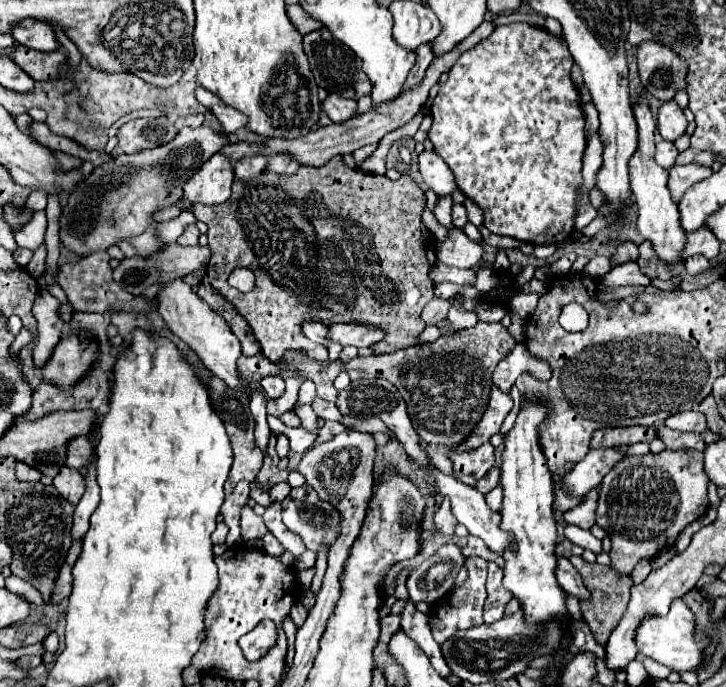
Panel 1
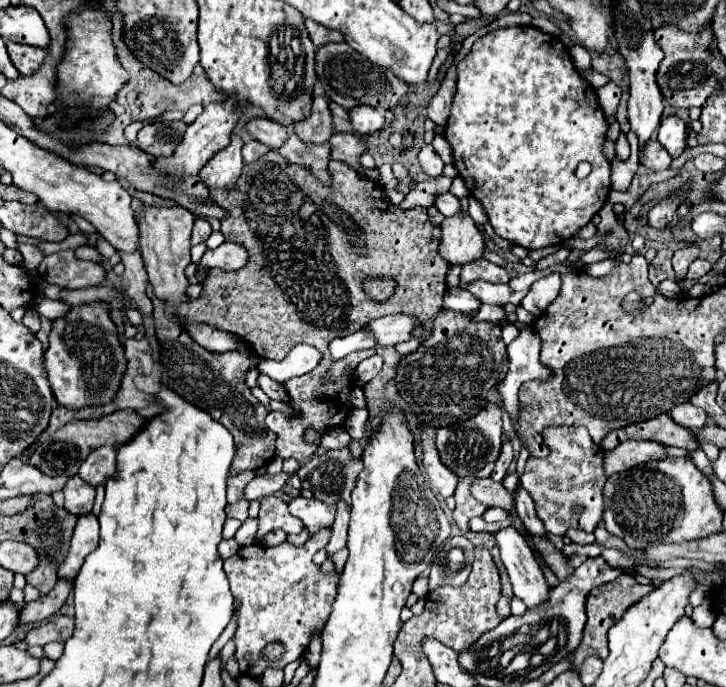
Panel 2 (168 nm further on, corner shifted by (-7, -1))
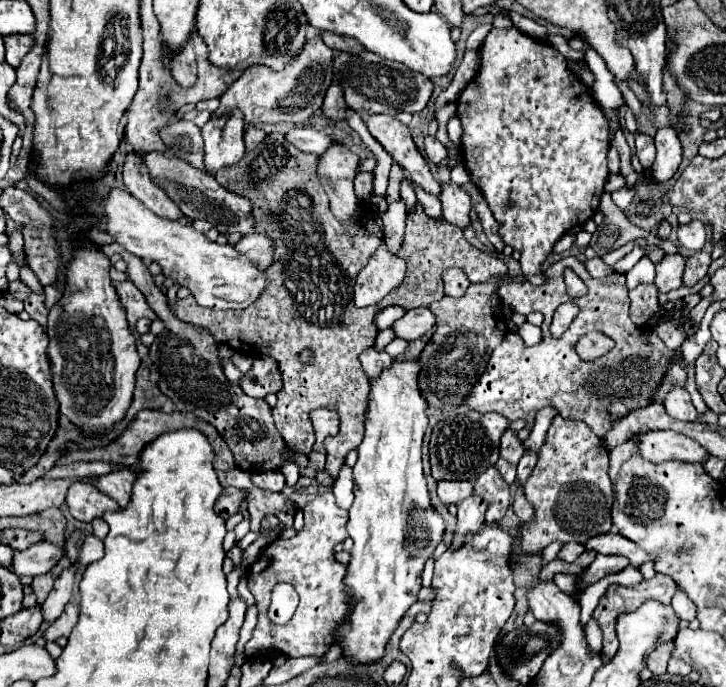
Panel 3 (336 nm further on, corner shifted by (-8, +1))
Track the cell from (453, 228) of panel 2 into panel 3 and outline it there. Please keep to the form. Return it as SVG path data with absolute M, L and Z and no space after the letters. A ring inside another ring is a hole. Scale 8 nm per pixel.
M441 182L439 200L443 204L443 218L459 228L467 228L471 224L471 196L463 190L463 186L455 182Z

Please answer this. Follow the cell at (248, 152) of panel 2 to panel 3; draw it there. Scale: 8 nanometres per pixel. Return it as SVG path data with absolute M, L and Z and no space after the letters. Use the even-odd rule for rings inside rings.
M247 126L247 130L245 130L245 146L247 146L247 150L257 148L263 142L265 136L267 136L267 132L263 128L259 128L259 126Z

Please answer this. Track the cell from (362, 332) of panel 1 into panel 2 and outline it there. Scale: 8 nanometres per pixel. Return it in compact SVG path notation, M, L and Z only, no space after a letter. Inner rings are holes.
M392 314L372 320L370 324L364 326L364 330L368 330L376 338L376 346L396 346L404 340L410 340L410 332L414 330L414 324L412 324L412 316Z

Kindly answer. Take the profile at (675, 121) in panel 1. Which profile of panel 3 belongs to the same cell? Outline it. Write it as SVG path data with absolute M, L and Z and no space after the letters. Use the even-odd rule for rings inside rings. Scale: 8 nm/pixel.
M669 126L659 128L655 134L655 148L657 156L651 166L651 176L655 184L665 184L667 180L673 178L681 164L681 142Z

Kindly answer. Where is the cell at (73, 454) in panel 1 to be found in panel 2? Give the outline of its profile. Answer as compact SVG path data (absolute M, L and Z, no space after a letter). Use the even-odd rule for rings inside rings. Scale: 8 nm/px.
M100 446L88 454L88 458L82 462L78 474L92 486L104 484L108 476L112 476L116 470L116 450L108 446Z

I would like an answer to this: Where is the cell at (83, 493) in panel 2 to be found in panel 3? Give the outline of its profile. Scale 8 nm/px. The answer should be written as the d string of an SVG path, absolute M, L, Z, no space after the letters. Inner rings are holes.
M77 482L77 486L69 488L67 506L75 520L87 522L87 524L91 524L95 518L103 518L103 514L109 510L111 512L121 510L113 498L99 492L95 486L81 484L81 482Z

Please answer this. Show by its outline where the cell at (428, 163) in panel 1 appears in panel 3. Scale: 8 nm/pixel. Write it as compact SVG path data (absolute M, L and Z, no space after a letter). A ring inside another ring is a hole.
M427 136L427 138L425 138L425 154L427 154L427 158L429 158L431 162L435 162L435 164L443 162L443 160L449 156L447 146L443 146L435 136Z

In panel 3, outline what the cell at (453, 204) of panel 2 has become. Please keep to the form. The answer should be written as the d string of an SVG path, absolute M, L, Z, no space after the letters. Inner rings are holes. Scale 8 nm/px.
M375 114L367 120L367 128L373 138L391 154L391 158L407 170L409 178L417 184L421 184L429 194L439 194L441 184L431 176L429 164L417 150L409 128L401 124L397 118L389 118L383 114Z

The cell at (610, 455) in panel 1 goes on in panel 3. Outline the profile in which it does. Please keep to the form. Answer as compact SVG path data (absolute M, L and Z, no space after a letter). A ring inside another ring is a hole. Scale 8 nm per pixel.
M655 430L641 434L639 452L643 458L651 462L681 460L703 464L709 458L707 450L697 440L685 434L677 434L673 430Z

